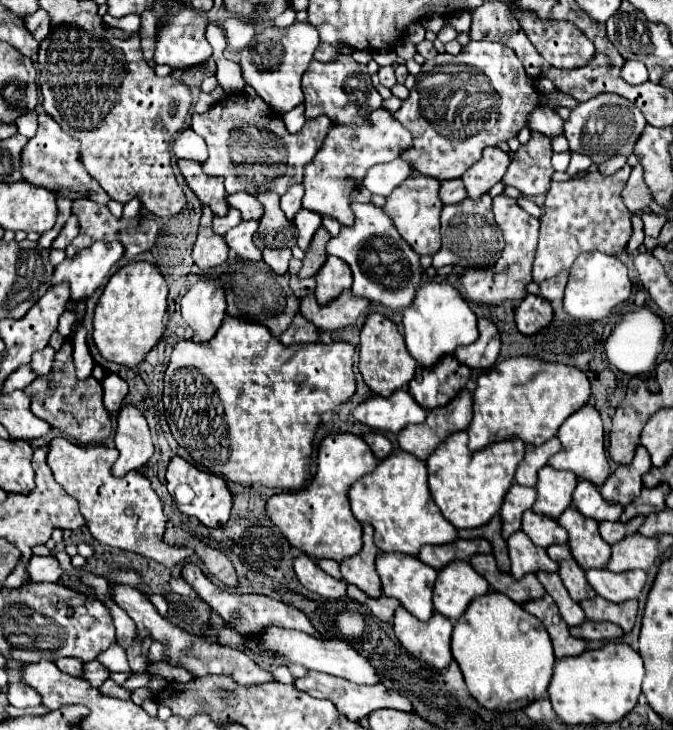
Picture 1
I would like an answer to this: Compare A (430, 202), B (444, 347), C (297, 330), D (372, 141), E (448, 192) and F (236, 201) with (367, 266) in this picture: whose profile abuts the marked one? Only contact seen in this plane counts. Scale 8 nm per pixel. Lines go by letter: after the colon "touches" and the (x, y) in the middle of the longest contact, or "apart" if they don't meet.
A: touches (398, 232)
B: touches (414, 296)
C: apart
D: touches (354, 217)
E: apart
F: apart

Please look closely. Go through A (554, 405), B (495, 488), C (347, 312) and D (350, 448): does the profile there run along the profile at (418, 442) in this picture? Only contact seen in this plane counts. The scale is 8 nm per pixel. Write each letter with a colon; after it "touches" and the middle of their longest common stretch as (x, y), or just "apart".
A: touches (471, 412)
B: touches (444, 441)
C: apart
D: apart

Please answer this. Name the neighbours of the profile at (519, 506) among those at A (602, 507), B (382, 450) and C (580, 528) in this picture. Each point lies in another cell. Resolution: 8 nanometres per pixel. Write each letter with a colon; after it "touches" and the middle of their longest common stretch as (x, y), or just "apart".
A: apart
B: apart
C: apart

